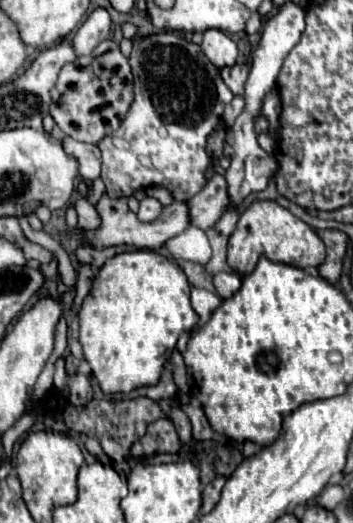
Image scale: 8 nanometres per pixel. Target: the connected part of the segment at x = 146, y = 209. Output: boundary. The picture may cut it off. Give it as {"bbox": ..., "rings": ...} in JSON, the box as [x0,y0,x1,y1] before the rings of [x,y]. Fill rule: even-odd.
{"bbox":[138,198,162,222],"rings":[[[144,198],[140,200],[140,210],[138,210],[138,218],[142,222],[150,222],[154,218],[158,218],[158,214],[162,212],[162,204],[154,198]]]}

